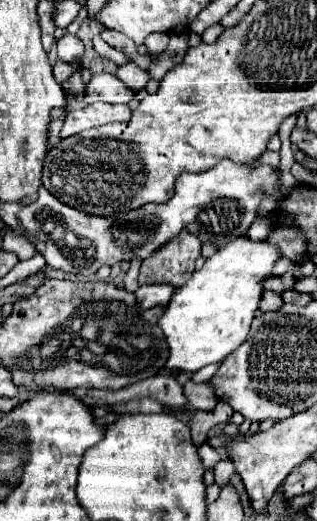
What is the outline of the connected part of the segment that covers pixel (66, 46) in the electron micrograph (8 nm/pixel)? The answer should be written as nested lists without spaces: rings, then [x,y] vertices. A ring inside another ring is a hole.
[[[66,33],[58,43],[58,59],[72,65],[72,63],[78,63],[82,65],[82,57],[84,57],[84,45],[82,41],[78,39],[78,35],[72,35],[72,33]]]

